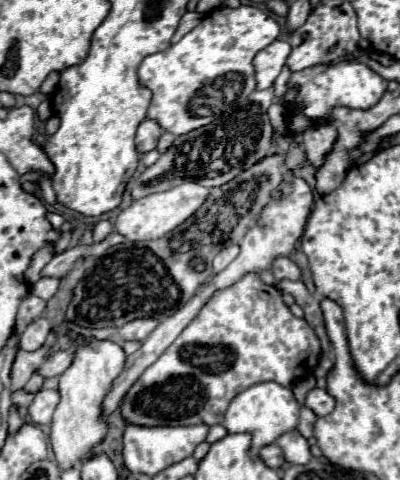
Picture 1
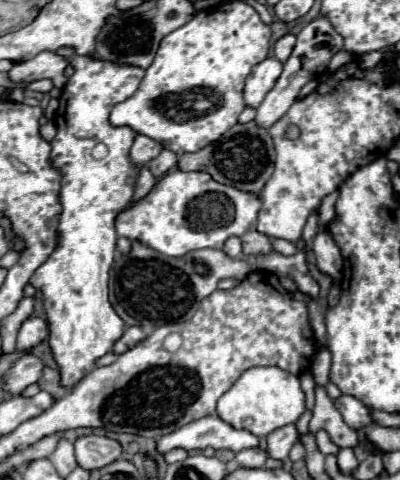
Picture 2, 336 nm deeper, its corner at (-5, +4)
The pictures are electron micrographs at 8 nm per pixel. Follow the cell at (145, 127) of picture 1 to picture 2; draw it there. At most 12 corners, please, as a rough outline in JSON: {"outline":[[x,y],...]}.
{"outline":[[143,134],[131,146],[133,164],[149,164],[163,146]]}

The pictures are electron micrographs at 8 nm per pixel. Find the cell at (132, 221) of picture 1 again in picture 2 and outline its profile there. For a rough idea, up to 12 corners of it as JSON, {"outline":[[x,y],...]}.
{"outline":[[171,170],[117,234],[181,258],[257,220],[259,194]]}

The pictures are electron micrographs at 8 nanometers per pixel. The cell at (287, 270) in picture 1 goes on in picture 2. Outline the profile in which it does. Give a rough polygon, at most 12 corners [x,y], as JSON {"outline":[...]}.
{"outline":[[249,230],[243,240],[243,254],[261,256],[273,252],[271,238]]}

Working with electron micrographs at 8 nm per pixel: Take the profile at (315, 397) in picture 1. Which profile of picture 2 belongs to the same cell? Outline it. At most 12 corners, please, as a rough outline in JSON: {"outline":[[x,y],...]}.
{"outline":[[353,396],[333,400],[351,428],[371,424],[369,408]]}

